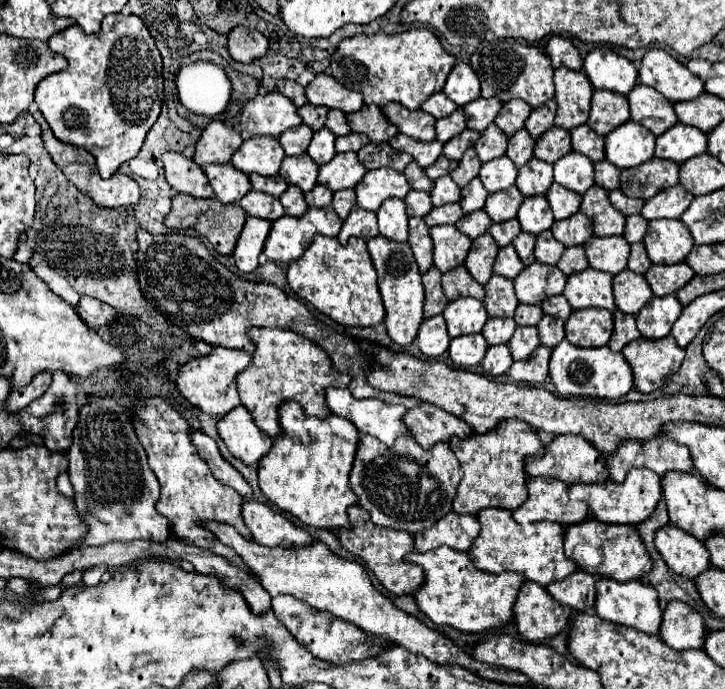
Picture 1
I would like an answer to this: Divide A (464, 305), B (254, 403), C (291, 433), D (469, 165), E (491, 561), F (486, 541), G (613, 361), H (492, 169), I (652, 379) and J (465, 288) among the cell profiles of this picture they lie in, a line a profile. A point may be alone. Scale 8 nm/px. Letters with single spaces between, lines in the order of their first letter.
A
B
C
D
E F
G
H
I
J

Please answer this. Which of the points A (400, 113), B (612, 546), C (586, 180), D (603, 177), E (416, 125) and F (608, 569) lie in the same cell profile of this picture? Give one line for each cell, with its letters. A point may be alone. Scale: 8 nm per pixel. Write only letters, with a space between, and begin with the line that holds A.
A E
B F
C
D

